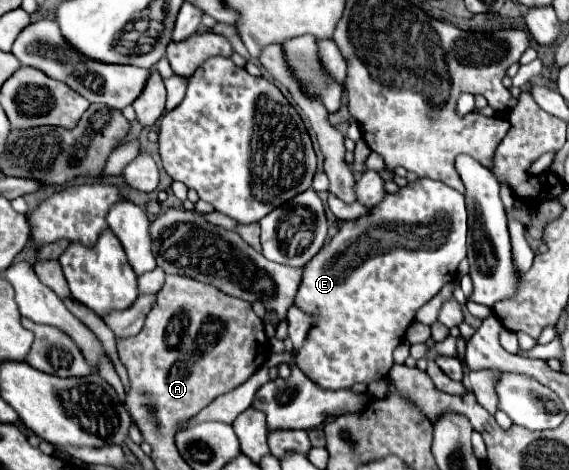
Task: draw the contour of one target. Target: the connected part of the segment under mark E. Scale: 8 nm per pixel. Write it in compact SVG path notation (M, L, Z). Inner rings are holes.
M418 179L402 187L400 193L386 195L370 215L344 221L330 245L306 263L294 301L302 311L316 317L296 361L302 373L318 383L318 387L332 391L388 377L394 365L392 351L404 341L406 327L414 321L416 311L446 283L456 279L458 263L466 257L466 233L468 213L464 195L434 179Z

